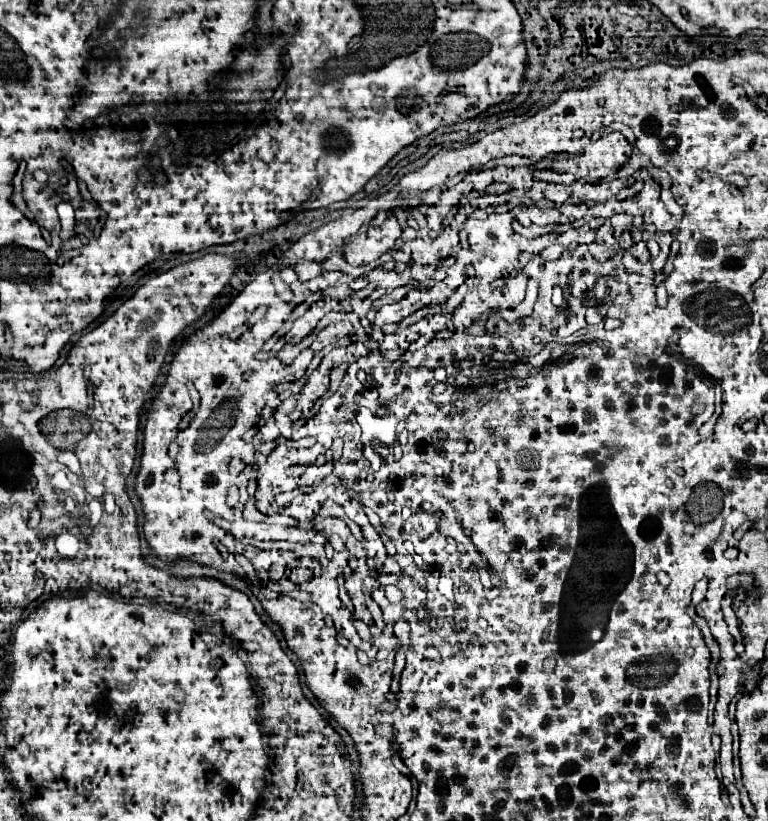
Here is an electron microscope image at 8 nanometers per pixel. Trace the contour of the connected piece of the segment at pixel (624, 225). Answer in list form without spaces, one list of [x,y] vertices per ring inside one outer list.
[[[622,213],[612,216],[611,225],[616,239],[619,239],[623,231],[628,229],[631,225],[632,228],[629,231],[632,231],[634,229],[640,229],[640,226],[635,224],[634,222],[632,224],[632,221],[633,221],[633,216],[630,214]]]

